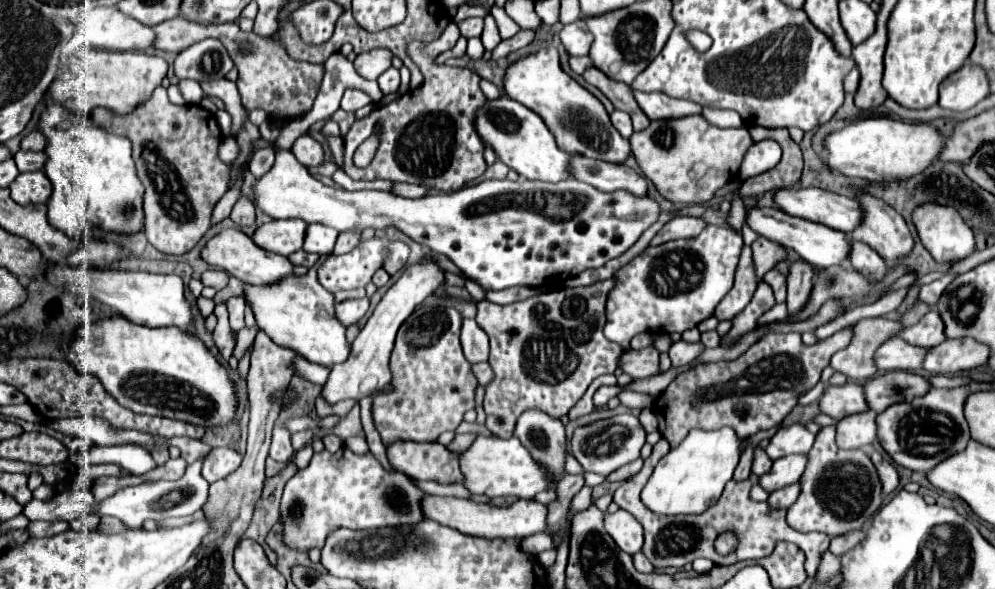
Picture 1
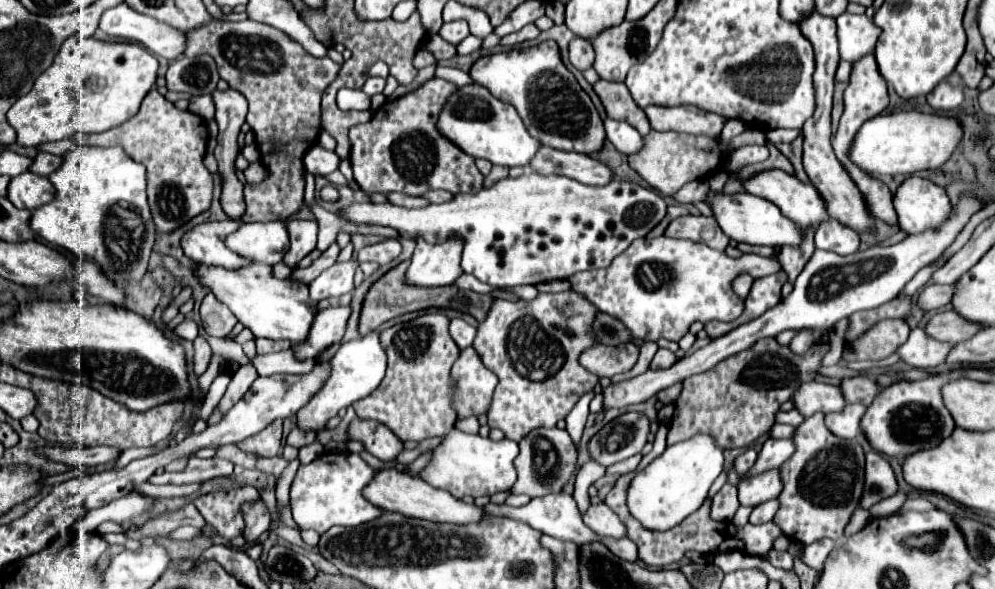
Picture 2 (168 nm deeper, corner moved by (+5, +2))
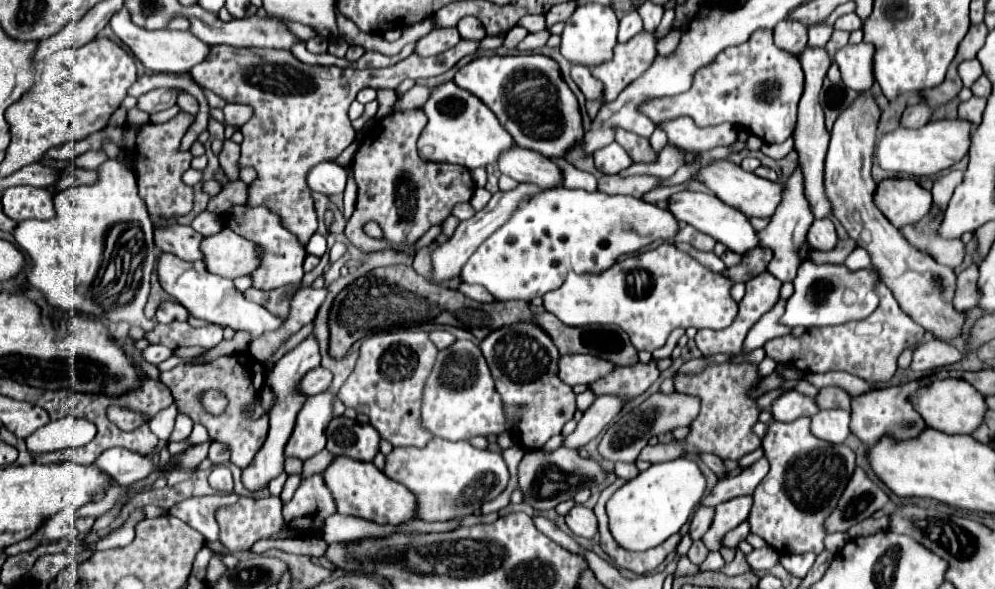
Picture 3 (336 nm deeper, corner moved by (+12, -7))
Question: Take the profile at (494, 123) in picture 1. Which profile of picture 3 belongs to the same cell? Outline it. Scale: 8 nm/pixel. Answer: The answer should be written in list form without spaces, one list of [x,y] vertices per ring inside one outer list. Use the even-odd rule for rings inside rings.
[[[454,81],[442,83],[430,91],[428,101],[422,105],[428,123],[418,139],[418,153],[424,161],[456,163],[468,169],[496,165],[496,157],[514,145],[512,135],[500,125],[496,115],[472,93],[454,85]]]

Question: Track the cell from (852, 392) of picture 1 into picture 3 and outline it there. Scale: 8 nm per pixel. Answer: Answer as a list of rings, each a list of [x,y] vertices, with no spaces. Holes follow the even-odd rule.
[[[794,389],[782,393],[774,403],[772,403],[772,417],[774,421],[794,421],[798,417],[812,417],[818,413],[818,407],[812,397],[806,397]]]

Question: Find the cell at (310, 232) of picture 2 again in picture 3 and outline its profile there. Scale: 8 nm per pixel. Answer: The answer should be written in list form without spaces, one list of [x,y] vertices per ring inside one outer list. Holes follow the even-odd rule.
[[[234,205],[228,209],[228,213],[222,215],[222,223],[226,227],[230,227],[234,233],[242,235],[248,241],[254,241],[256,251],[260,251],[260,263],[258,267],[250,273],[252,277],[252,287],[254,289],[264,289],[264,291],[272,291],[278,287],[286,287],[286,285],[296,285],[302,281],[302,263],[306,257],[306,251],[302,249],[302,245],[296,241],[296,237],[292,233],[288,233],[288,229],[284,229],[280,215],[272,213],[266,207],[248,207],[248,205]]]

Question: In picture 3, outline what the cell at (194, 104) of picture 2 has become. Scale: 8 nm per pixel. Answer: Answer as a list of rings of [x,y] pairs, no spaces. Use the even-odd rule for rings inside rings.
[[[186,91],[178,93],[178,105],[180,105],[180,109],[184,109],[186,113],[192,113],[192,115],[198,113],[198,101],[196,101],[192,95],[188,95]]]

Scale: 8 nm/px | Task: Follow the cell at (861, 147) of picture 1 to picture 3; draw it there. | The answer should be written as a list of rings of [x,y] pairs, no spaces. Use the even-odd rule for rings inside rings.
[[[942,119],[930,121],[922,129],[898,127],[880,137],[876,145],[876,161],[882,169],[898,175],[934,175],[958,163],[970,149],[972,123],[966,119]]]

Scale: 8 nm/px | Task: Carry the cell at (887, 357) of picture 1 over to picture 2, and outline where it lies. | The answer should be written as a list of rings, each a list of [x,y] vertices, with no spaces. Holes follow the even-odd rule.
[[[913,328],[909,334],[909,340],[897,348],[897,356],[901,362],[913,368],[935,368],[943,364],[949,350],[951,350],[949,344],[927,340],[921,328]]]

